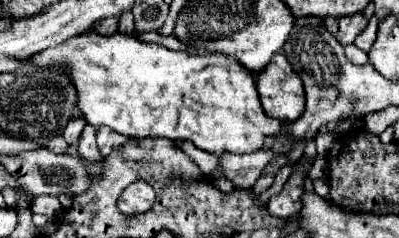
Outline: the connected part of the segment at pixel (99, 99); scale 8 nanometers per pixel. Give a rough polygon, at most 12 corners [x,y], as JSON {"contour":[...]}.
{"contour":[[90,30],[60,66],[94,128],[250,154],[284,122],[238,60]]}

